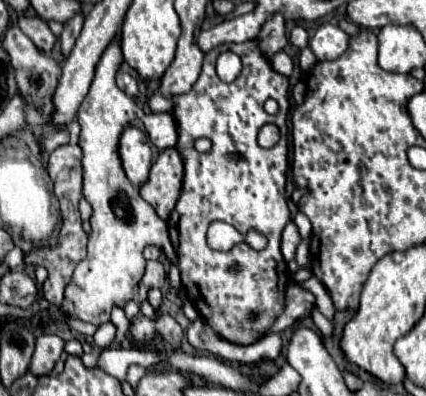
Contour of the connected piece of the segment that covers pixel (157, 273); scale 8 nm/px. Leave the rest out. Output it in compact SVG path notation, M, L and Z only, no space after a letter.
M158 260L147 261L146 272L140 280L140 290L138 290L138 298L136 302L140 304L142 300L146 300L146 294L150 288L160 288L166 282L166 270Z

